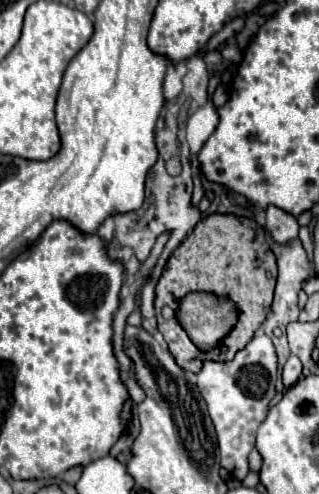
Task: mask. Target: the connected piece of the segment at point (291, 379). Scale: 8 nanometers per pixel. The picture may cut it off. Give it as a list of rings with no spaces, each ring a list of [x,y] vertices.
[[[289,356],[287,358],[287,362],[285,362],[285,366],[283,366],[283,374],[281,374],[281,380],[283,380],[283,386],[285,388],[289,388],[289,386],[293,386],[295,382],[297,382],[297,378],[301,376],[301,362],[299,362],[299,358],[297,356]]]

